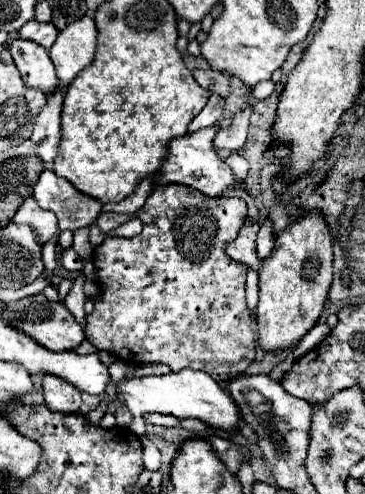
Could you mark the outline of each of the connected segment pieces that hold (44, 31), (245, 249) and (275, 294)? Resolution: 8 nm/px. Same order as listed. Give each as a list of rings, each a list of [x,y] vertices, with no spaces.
[[[30,20],[28,24],[24,24],[24,26],[20,28],[20,38],[24,38],[24,40],[32,40],[32,42],[44,46],[46,50],[52,48],[56,36],[58,36],[58,30],[56,30],[56,26],[52,26],[52,22],[42,24],[42,22]]]
[[[246,218],[244,226],[240,228],[240,234],[236,236],[234,242],[228,244],[228,256],[232,256],[238,262],[244,262],[246,266],[258,270],[260,268],[260,260],[256,256],[256,234],[258,234],[258,222]]]
[[[310,212],[276,236],[272,254],[260,268],[260,302],[254,310],[264,352],[278,354],[308,334],[328,300],[332,284],[332,234],[318,212]]]

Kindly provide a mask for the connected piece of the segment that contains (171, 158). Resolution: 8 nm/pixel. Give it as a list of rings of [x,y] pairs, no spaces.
[[[210,126],[200,132],[174,138],[170,142],[170,154],[160,168],[158,182],[160,184],[170,184],[170,182],[186,184],[186,186],[192,186],[192,188],[208,194],[208,196],[218,196],[228,186],[240,186],[240,182],[232,176],[232,170],[216,156],[216,150],[212,146],[212,138],[216,136],[216,132],[218,132],[218,126]]]

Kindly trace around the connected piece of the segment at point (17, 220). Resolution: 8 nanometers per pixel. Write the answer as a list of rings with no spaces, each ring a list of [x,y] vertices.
[[[26,198],[20,206],[20,210],[16,212],[16,216],[12,218],[14,224],[26,224],[34,230],[36,234],[36,242],[40,242],[40,246],[48,244],[56,234],[58,234],[58,222],[56,216],[48,210],[42,210],[34,198]]]

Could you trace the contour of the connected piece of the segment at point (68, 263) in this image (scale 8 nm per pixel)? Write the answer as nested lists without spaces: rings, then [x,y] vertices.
[[[72,248],[64,250],[64,254],[62,254],[62,264],[64,264],[66,270],[82,270],[82,266],[84,266],[84,262],[80,260],[80,256],[78,256]]]

